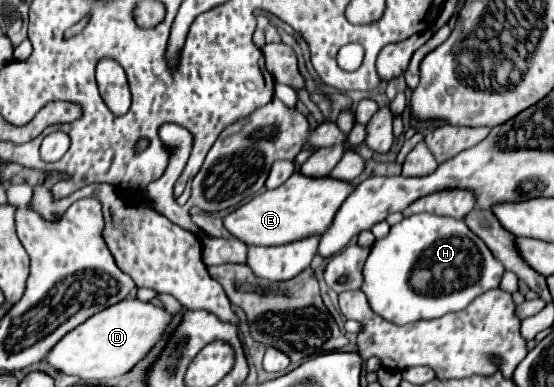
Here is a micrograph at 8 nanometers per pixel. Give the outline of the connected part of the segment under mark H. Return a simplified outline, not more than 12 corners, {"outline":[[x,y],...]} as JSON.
{"outline":[[415,214],[373,244],[361,290],[393,324],[497,288],[465,222]]}

